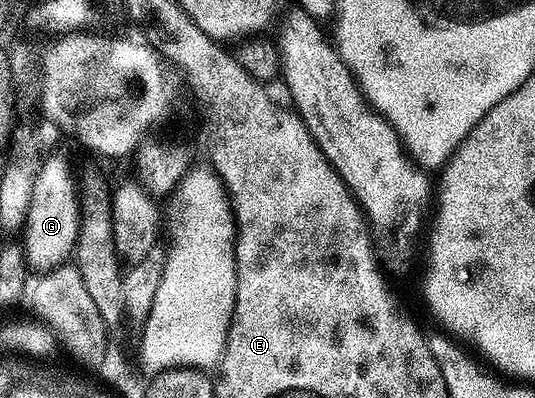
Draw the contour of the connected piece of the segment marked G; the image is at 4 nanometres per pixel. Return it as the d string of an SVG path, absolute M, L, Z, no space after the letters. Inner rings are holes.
M52 155L35 172L32 180L30 209L22 232L24 262L33 272L45 273L63 267L73 258L79 236L80 202L78 191L67 163Z

